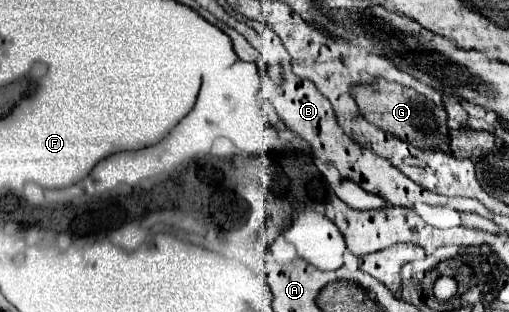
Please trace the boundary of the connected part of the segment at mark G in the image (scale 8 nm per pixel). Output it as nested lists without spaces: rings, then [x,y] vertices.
[[[373,80],[371,84],[357,84],[353,86],[353,98],[359,104],[359,112],[371,124],[379,126],[381,130],[411,142],[417,148],[437,148],[447,142],[447,114],[445,108],[431,102],[429,98],[417,94],[413,88],[389,82],[389,80]]]

